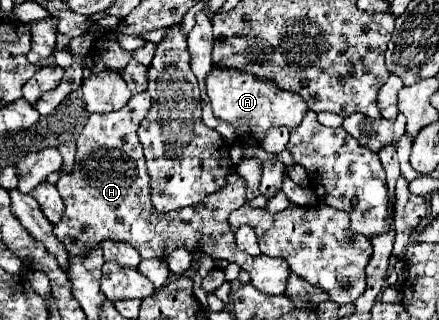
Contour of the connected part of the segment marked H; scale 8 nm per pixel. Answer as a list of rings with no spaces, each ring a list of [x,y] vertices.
[[[146,92],[136,94],[130,98],[130,102],[118,110],[118,112],[104,112],[104,114],[90,114],[80,138],[78,138],[78,152],[76,152],[76,166],[70,174],[62,174],[56,188],[66,204],[64,216],[62,220],[54,226],[54,236],[64,244],[64,248],[68,250],[68,254],[72,258],[80,258],[84,260],[88,250],[92,250],[96,244],[104,242],[104,240],[116,240],[116,242],[128,242],[132,244],[138,252],[140,258],[166,258],[172,250],[176,248],[186,248],[190,252],[206,252],[210,256],[214,256],[214,260],[224,258],[228,262],[236,262],[240,268],[248,270],[252,274],[252,284],[268,294],[284,294],[286,290],[286,278],[290,274],[290,268],[286,264],[284,258],[270,258],[266,254],[258,254],[258,256],[250,256],[246,252],[242,252],[236,246],[234,240],[234,232],[230,230],[228,224],[228,216],[232,210],[240,208],[246,204],[246,184],[240,176],[236,176],[236,172],[232,172],[232,176],[228,176],[228,184],[224,186],[224,190],[218,190],[210,196],[206,196],[202,202],[182,208],[182,210],[174,210],[168,214],[160,214],[154,210],[152,202],[150,202],[150,182],[148,182],[148,170],[146,170],[146,158],[142,152],[142,146],[138,142],[138,126],[140,122],[146,118],[150,110],[150,96]]]

